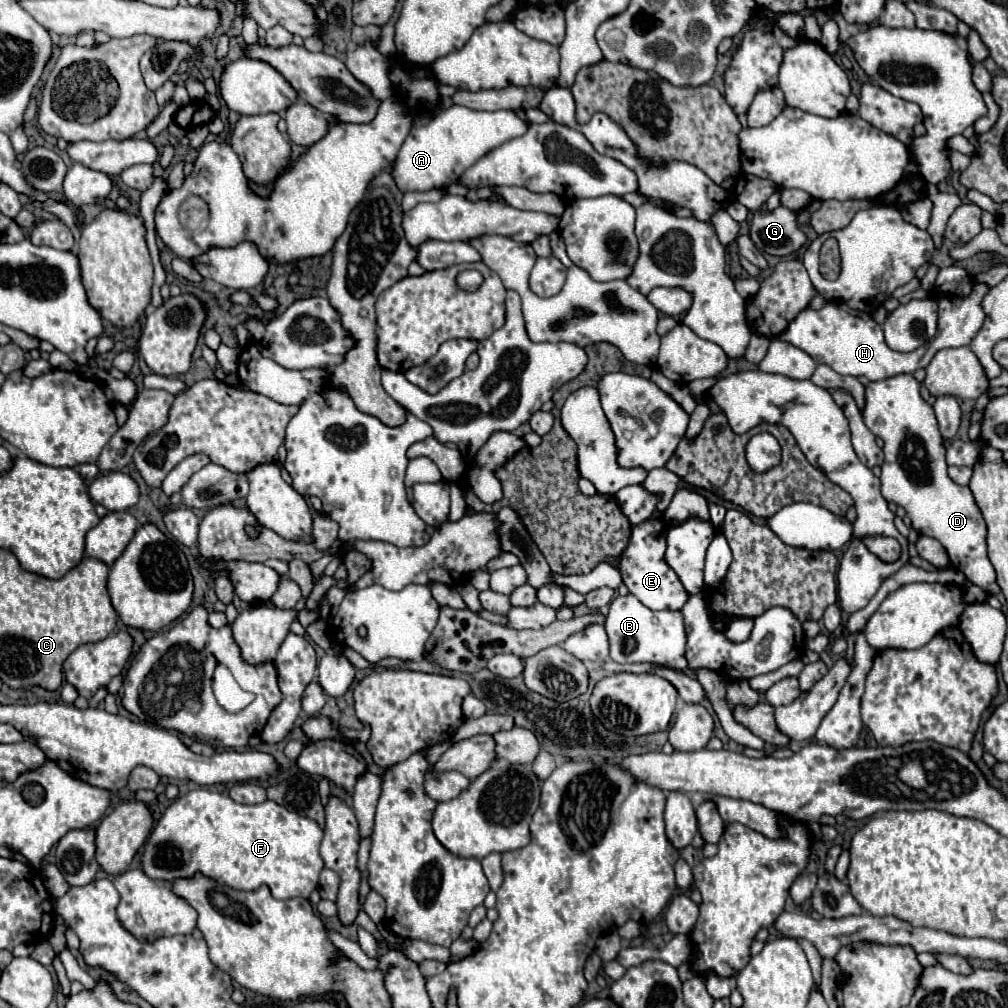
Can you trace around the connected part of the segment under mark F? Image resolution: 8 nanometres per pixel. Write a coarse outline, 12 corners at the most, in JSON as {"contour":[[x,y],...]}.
{"contour":[[200,787],[144,843],[160,883],[200,871],[230,889],[306,899],[316,821]]}

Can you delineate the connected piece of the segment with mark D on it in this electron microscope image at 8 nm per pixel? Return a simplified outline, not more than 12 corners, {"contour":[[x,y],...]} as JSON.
{"contour":[[914,375],[866,387],[882,495],[1000,595],[986,523]]}

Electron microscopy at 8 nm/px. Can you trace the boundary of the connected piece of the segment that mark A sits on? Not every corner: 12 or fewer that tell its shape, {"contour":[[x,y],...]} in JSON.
{"contour":[[452,105],[412,127],[392,165],[402,193],[444,189],[524,135],[514,111]]}

